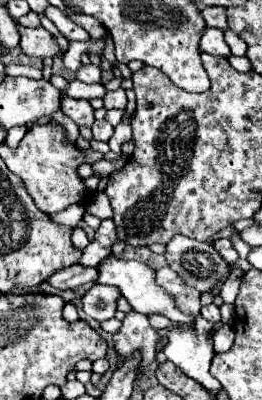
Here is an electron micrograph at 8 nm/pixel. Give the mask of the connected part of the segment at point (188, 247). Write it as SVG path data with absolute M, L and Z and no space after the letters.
M175 235L165 249L169 267L199 293L211 293L229 273L229 263L213 245Z

